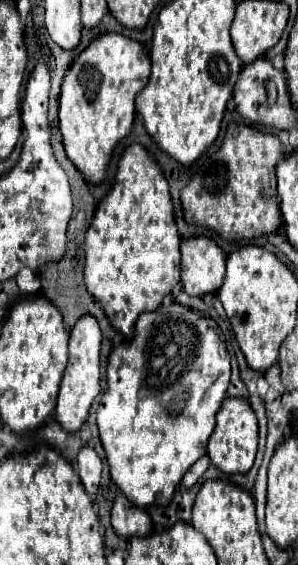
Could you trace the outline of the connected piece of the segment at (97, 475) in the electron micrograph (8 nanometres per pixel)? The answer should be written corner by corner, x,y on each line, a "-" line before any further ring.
89,443
79,449
77,467
79,467
81,483
85,485
87,493
91,497
95,497
97,487
99,487
99,481
101,481
101,467
103,467
103,463
101,463
101,457
97,455
97,451

